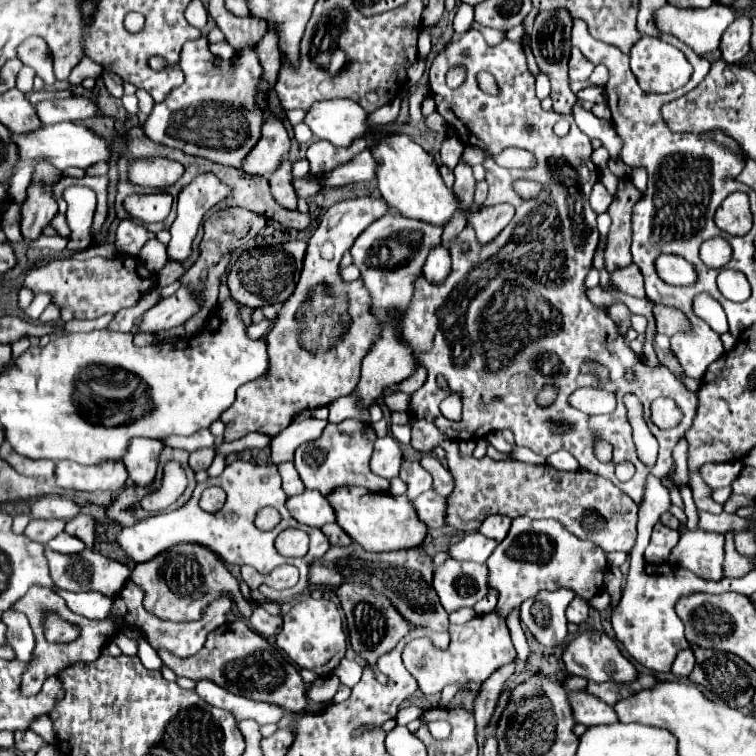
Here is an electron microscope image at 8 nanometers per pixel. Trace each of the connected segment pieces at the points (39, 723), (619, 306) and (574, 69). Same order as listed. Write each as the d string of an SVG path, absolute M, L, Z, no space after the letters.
M43 715L36 719L30 729L40 735L44 740L51 744L55 744L57 739L53 732L53 724L48 716Z
M616 303L608 308L608 314L616 324L620 324L623 321L630 320L631 312L627 306L623 303Z
M572 49L572 55L570 55L570 79L572 81L586 81L592 71L594 71L594 65L586 57L582 57L582 53L578 53L578 49Z

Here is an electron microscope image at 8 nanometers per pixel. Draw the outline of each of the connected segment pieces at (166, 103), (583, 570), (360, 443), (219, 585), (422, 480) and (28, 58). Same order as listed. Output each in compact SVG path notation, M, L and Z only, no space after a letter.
M204 37L188 41L180 59L186 81L172 89L168 97L154 105L148 115L144 133L166 147L180 149L190 155L206 157L222 165L242 167L252 147L260 141L266 111L256 105L258 83L262 81L262 65L256 47L244 47L228 61L214 57Z
M516 517L512 519L506 539L488 557L486 565L490 569L490 587L498 593L496 613L506 621L514 609L520 611L520 605L536 597L542 589L556 591L566 587L574 589L580 597L600 593L606 573L606 555L598 545L578 539L554 519L534 521L530 517Z
M344 419L342 423L328 423L328 427L322 431L318 439L302 443L296 449L294 455L296 471L300 473L300 479L304 481L306 489L318 489L324 495L330 495L336 487L344 487L344 485L360 485L372 493L386 493L390 481L370 471L374 441L376 441L376 433L364 421Z
M178 545L178 549L168 549L150 561L136 563L130 581L144 591L146 611L166 621L196 621L204 615L204 609L220 597L230 597L238 609L244 601L238 581L228 573L224 563L218 561L214 553L208 553L208 549L194 545Z
M418 461L406 463L402 469L402 479L408 483L406 497L410 497L410 501L414 501L420 493L432 489L432 475Z
M28 37L20 47L18 47L18 59L32 67L38 77L44 79L44 83L48 87L54 85L56 77L54 77L54 69L52 69L52 55L50 55L50 47L46 41L42 41L42 37Z

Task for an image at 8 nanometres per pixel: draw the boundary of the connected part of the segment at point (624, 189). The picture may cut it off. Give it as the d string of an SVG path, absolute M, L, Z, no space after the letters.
M618 181L618 195L612 201L608 213L612 217L608 247L604 253L604 267L608 275L612 275L616 269L626 267L632 263L630 243L632 243L632 207L638 203L640 191L634 187L634 183Z

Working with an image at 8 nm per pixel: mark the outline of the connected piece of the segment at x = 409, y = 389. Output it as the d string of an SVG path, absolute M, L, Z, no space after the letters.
M418 367L418 371L412 375L412 377L408 377L408 379L404 379L400 385L396 385L396 387L392 387L392 389L388 389L384 395L390 395L392 391L404 391L404 393L408 393L408 395L412 395L414 391L418 391L422 385L424 385L424 381L426 381L426 377L428 377L428 371L426 371L426 367Z

